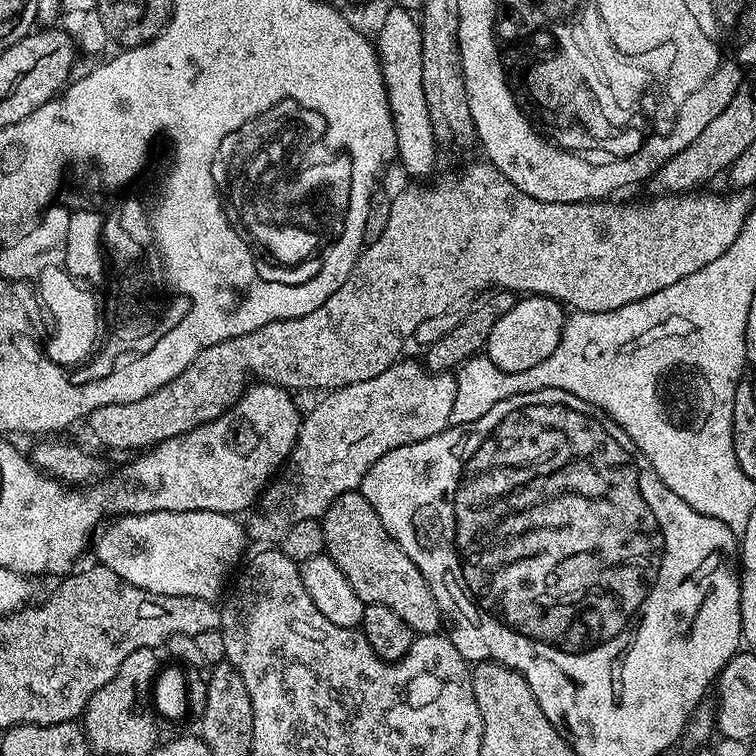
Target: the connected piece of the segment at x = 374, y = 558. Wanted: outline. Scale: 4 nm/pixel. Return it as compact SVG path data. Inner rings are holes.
M357 490L339 496L324 512L320 525L324 535L324 552L338 566L338 570L342 570L342 574L346 574L350 586L354 586L358 598L362 598L364 605L390 606L390 610L394 610L394 614L398 614L398 618L402 618L402 622L406 622L412 627L413 633L421 636L430 636L441 631L442 613L426 578L422 578L422 570L418 570L418 566L414 566L410 554L406 554L406 550L402 550L402 546L398 546L398 542L394 542L394 538L390 538L386 526L382 526L382 522L378 518L374 506L370 506L370 502L366 502L366 498L361 492Z

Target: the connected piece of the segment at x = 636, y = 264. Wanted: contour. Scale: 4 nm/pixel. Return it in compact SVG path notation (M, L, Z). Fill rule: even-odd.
M481 162L481 164L476 164L473 168L468 168L465 172L460 172L457 176L452 176L449 180L440 180L436 184L436 188L412 188L409 192L400 192L392 200L392 205L388 208L388 217L384 220L384 229L380 232L380 237L376 241L369 243L367 247L361 251L360 256L356 260L356 266L353 268L352 273L346 278L346 282L342 282L342 286L338 290L334 290L334 294L330 294L330 298L326 298L326 302L322 302L322 306L318 306L318 310L310 310L310 314L302 314L302 318L286 318L285 320L279 320L278 322L270 322L266 326L258 326L258 330L254 330L250 334L242 334L238 338L230 338L226 342L218 342L214 346L209 348L203 348L202 351L198 354L198 358L194 358L194 362L186 369L182 374L178 374L178 378L174 378L168 383L165 388L160 388L160 396L156 396L156 400L152 400L152 404L168 404L168 400L172 400L172 396L184 396L184 400L180 400L180 404L184 404L184 408L192 408L192 404L200 404L200 412L144 412L144 408L136 408L136 412L128 412L128 408L122 408L119 404L111 404L110 406L102 406L98 410L91 412L89 416L86 417L86 425L105 444L108 448L136 448L132 450L147 450L155 446L155 444L161 444L164 440L169 440L175 436L181 436L182 434L194 430L198 427L199 424L205 424L211 420L216 420L219 418L223 412L228 411L233 404L236 403L237 398L244 392L246 387L246 382L251 381L255 378L260 382L267 382L270 384L276 384L280 388L286 388L289 390L297 390L296 388L324 388L320 390L331 390L333 388L341 388L342 386L350 386L354 382L366 382L366 378L374 378L377 374L382 374L382 370L386 370L391 364L397 363L401 359L402 353L400 351L404 348L404 343L411 341L416 335L416 331L419 326L422 325L422 322L425 322L428 318L434 318L435 315L442 314L443 312L450 311L455 309L460 303L459 300L467 301L469 297L473 294L479 294L485 290L503 290L506 292L514 292L517 294L531 294L534 296L549 296L552 300L558 300L563 302L569 309L575 310L577 312L609 312L610 310L618 310L622 306L626 306L630 302L638 302L642 298L646 298L650 294L658 294L662 290L666 290L666 286L674 286L674 282L678 282L682 278L686 278L690 274L694 274L698 270L702 270L702 266L706 266L710 262L714 262L714 258L718 258L721 254L729 248L729 246L734 242L734 238L738 238L738 234L742 230L744 225L744 219L748 217L748 212L754 206L754 200L752 200L751 191L748 190L732 190L729 196L715 196L712 192L704 192L705 190L693 190L691 192L681 192L679 194L656 194L651 197L652 204L611 204L613 201L611 199L605 198L602 200L587 200L586 202L570 202L569 204L559 204L558 202L538 202L538 198L530 198L530 194L522 194L522 190L518 190L518 186L514 186L514 182L510 182L510 178L503 176L500 171L496 169L493 164L487 162ZM208 384L220 384L220 396L200 396L200 400L188 400L188 396L196 396L196 388L208 388Z

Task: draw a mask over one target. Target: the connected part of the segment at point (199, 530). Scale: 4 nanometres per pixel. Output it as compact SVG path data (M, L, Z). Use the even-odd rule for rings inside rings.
M147 512L137 516L117 516L111 521L112 525L109 523L95 537L95 559L114 570L118 578L142 590L163 596L193 596L216 602L221 599L220 591L223 590L228 575L229 580L233 575L232 567L239 562L244 544L246 545L245 525L236 520L239 519L227 512Z

